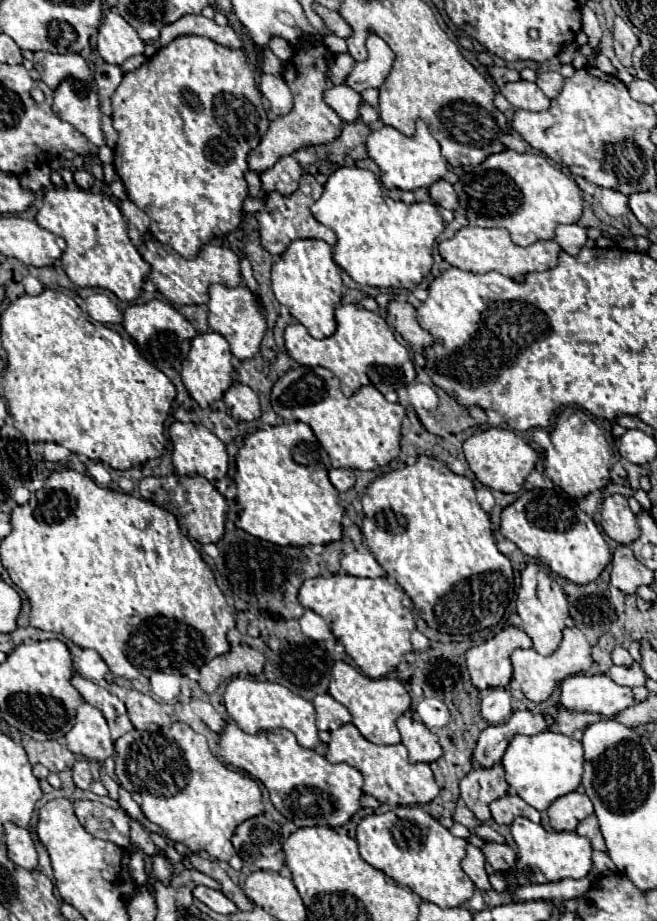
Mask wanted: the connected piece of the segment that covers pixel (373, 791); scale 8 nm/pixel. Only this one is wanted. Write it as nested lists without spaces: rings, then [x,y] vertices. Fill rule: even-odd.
[[[344,724],[336,732],[332,732],[332,740],[328,744],[326,760],[336,764],[344,762],[360,770],[364,776],[362,792],[374,796],[378,802],[388,806],[412,806],[412,804],[426,804],[438,796],[438,784],[432,776],[428,764],[410,764],[408,750],[402,744],[396,746],[376,746],[368,742],[354,724]]]

